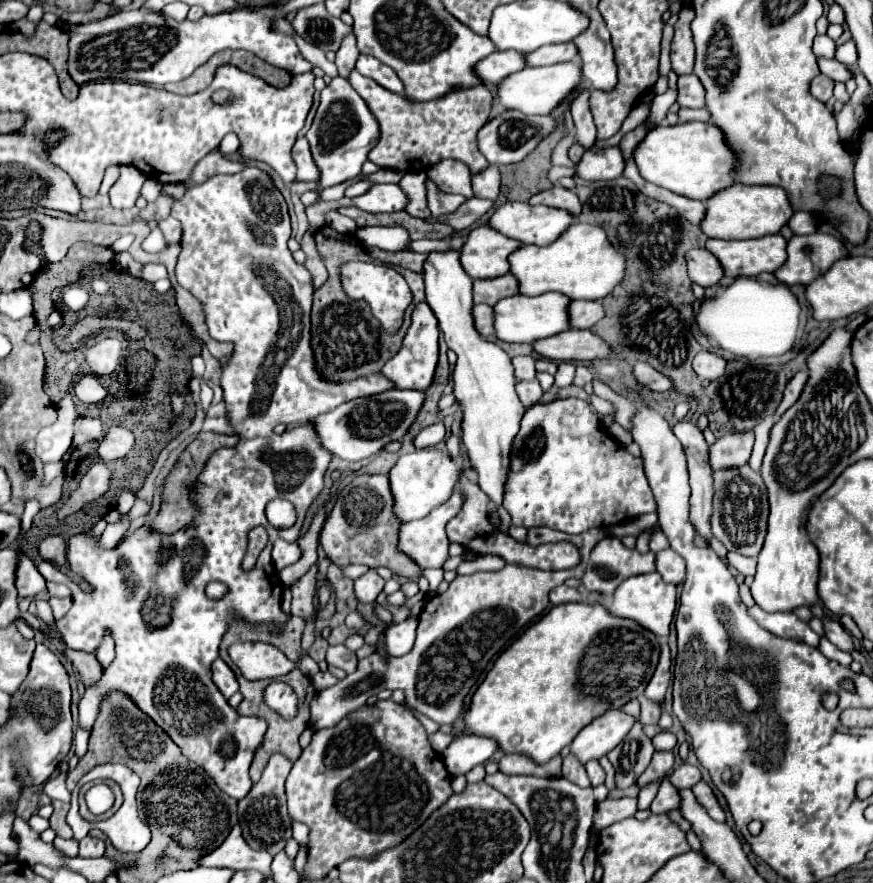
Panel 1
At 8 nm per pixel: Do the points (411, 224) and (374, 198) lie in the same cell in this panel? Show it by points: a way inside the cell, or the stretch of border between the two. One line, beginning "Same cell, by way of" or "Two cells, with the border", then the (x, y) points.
Two cells, with the border (338, 210), (340, 207), (354, 207), (359, 208), (364, 212), (371, 213), (394, 213), (397, 211), (404, 211)

